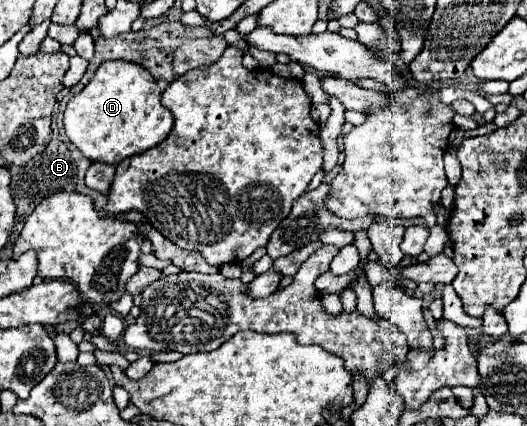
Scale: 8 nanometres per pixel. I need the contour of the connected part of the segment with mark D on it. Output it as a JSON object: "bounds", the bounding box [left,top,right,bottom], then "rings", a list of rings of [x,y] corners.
{"bounds":[64,61,172,165],"rings":[[[104,61],[86,87],[76,93],[64,113],[64,129],[84,157],[96,163],[118,165],[136,153],[162,143],[172,131],[172,113],[160,103],[160,87],[138,63]]]}

